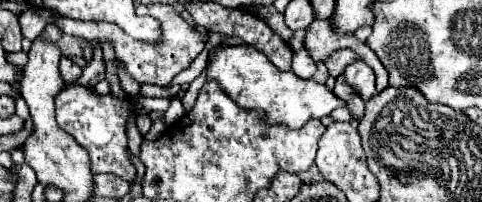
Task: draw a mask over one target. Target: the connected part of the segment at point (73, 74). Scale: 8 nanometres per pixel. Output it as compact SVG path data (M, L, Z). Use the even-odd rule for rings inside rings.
M62 56L62 60L60 60L60 76L62 76L62 80L64 82L74 82L76 78L80 78L80 74L82 74L82 68Z

